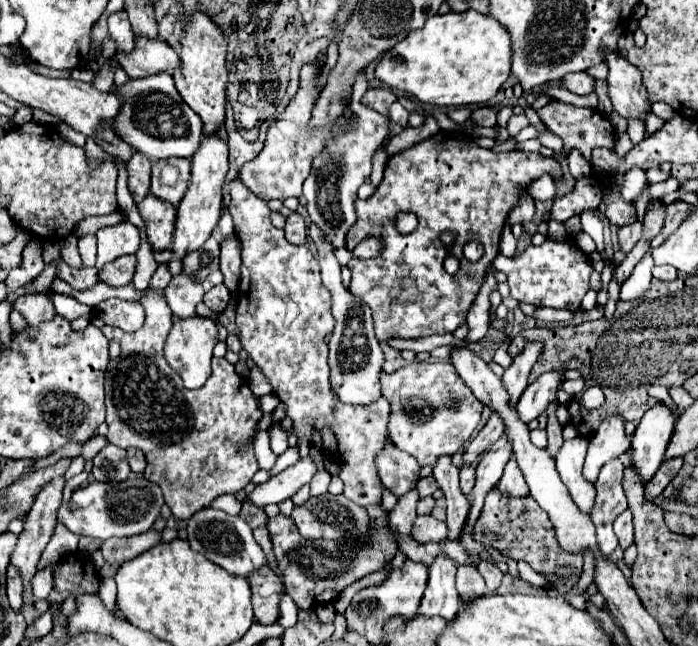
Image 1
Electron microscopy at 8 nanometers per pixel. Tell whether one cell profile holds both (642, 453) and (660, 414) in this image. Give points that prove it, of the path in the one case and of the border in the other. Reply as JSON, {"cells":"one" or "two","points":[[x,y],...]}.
{"cells":"one","points":[[649,434]]}

